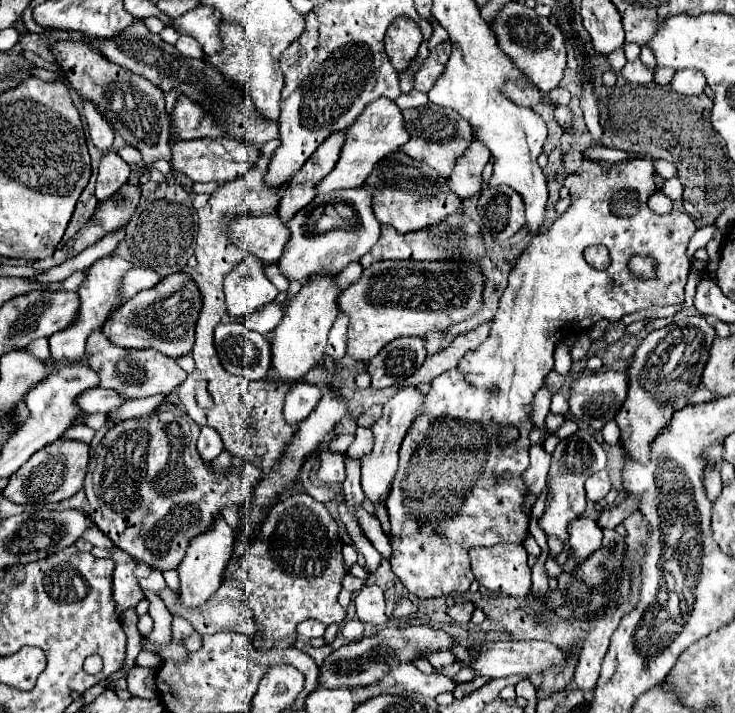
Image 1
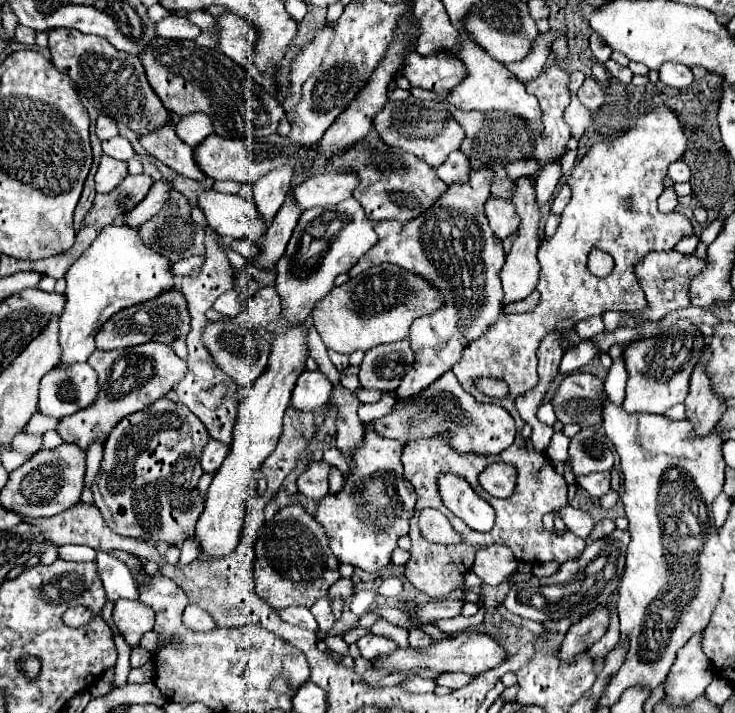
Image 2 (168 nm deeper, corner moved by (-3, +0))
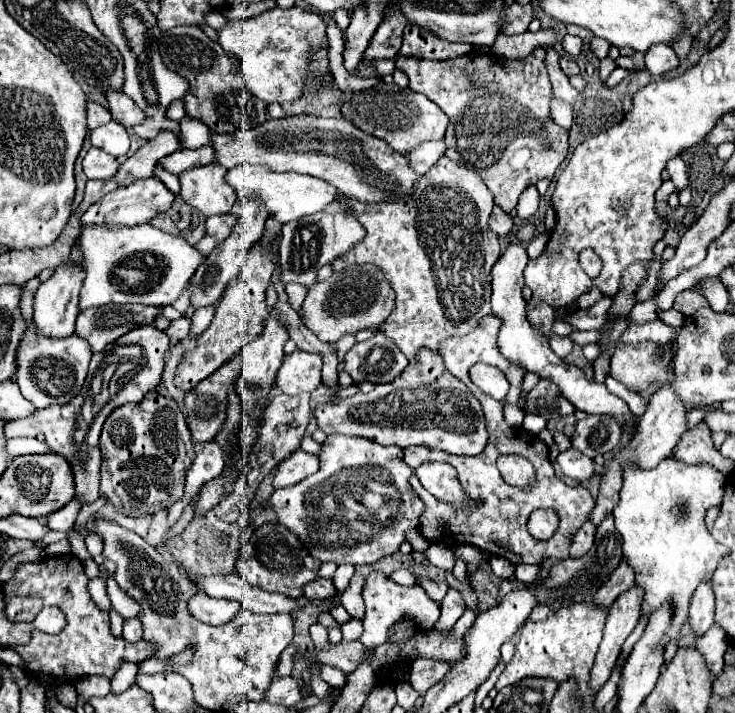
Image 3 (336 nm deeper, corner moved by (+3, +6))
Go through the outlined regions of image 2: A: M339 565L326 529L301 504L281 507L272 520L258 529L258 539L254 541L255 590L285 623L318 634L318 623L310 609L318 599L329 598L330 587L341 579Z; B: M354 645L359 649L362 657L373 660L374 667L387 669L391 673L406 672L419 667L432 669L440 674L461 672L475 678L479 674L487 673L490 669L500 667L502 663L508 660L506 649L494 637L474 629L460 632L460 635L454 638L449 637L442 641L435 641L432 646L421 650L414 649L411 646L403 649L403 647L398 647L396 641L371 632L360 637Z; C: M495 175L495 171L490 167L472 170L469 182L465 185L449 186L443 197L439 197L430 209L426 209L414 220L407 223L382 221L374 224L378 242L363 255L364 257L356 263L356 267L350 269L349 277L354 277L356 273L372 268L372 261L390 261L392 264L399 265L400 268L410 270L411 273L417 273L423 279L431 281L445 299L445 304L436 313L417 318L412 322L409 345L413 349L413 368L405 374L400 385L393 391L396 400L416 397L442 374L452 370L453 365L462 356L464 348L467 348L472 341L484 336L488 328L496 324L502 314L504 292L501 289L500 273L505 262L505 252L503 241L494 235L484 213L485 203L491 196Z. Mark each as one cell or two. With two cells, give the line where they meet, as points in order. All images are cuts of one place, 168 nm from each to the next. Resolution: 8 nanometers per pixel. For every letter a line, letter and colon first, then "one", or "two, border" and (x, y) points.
A: two, border (309, 609), (293, 605), (277, 611)
B: two, border (397, 646), (384, 657), (372, 659)
C: one

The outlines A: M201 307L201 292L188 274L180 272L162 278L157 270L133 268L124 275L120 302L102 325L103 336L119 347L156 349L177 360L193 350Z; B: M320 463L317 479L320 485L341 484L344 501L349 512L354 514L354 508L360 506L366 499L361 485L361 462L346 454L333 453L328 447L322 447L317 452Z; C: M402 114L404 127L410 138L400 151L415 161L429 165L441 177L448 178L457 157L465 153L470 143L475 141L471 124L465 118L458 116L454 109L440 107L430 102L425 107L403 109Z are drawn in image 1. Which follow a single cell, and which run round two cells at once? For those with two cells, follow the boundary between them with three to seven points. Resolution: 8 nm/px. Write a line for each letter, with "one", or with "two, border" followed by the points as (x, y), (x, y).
A: two, border (161, 277), (156, 284), (136, 292), (116, 308)
B: two, border (346, 454), (344, 461), (345, 475), (341, 485)
C: one

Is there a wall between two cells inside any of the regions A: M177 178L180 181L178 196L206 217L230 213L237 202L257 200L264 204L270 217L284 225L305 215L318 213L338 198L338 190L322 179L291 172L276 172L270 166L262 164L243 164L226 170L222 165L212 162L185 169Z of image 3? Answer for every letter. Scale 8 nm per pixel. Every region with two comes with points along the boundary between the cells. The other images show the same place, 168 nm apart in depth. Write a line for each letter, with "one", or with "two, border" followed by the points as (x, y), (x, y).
A: two, border (226, 170), (223, 178), (234, 191), (237, 201)

